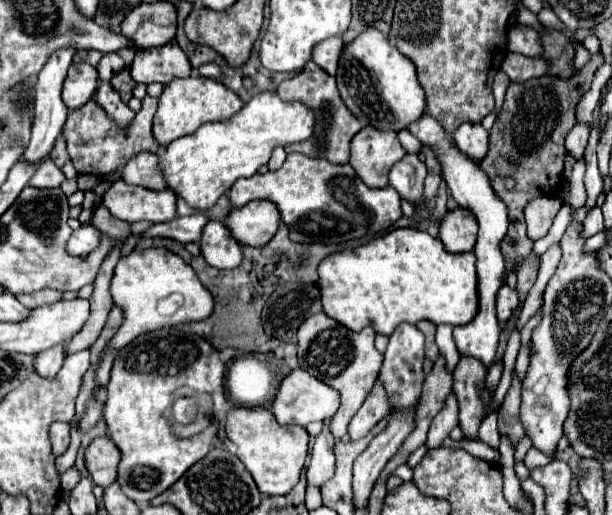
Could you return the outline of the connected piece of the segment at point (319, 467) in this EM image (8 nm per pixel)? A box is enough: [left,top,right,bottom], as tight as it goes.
[306,420,336,488]

